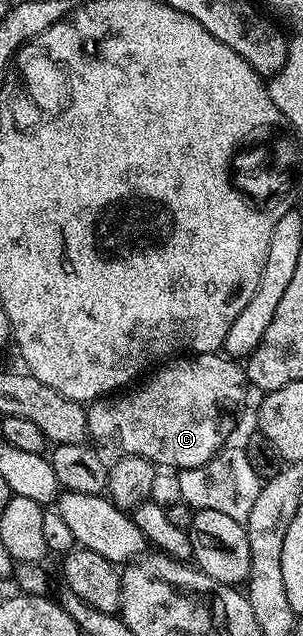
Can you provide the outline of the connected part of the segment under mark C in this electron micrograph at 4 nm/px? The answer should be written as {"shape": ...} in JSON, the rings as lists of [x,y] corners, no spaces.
{"shape":[[[214,352],[177,356],[166,361],[161,368],[158,374],[150,373],[140,385],[133,388],[138,390],[130,389],[128,392],[92,403],[87,410],[89,435],[94,443],[106,442],[111,449],[121,450],[117,452],[122,455],[146,458],[158,468],[174,466],[174,471],[180,472],[207,464],[207,460],[216,456],[233,434],[233,425],[237,422],[237,409],[245,398],[245,390],[247,391],[247,379],[242,363],[224,353]]]}

